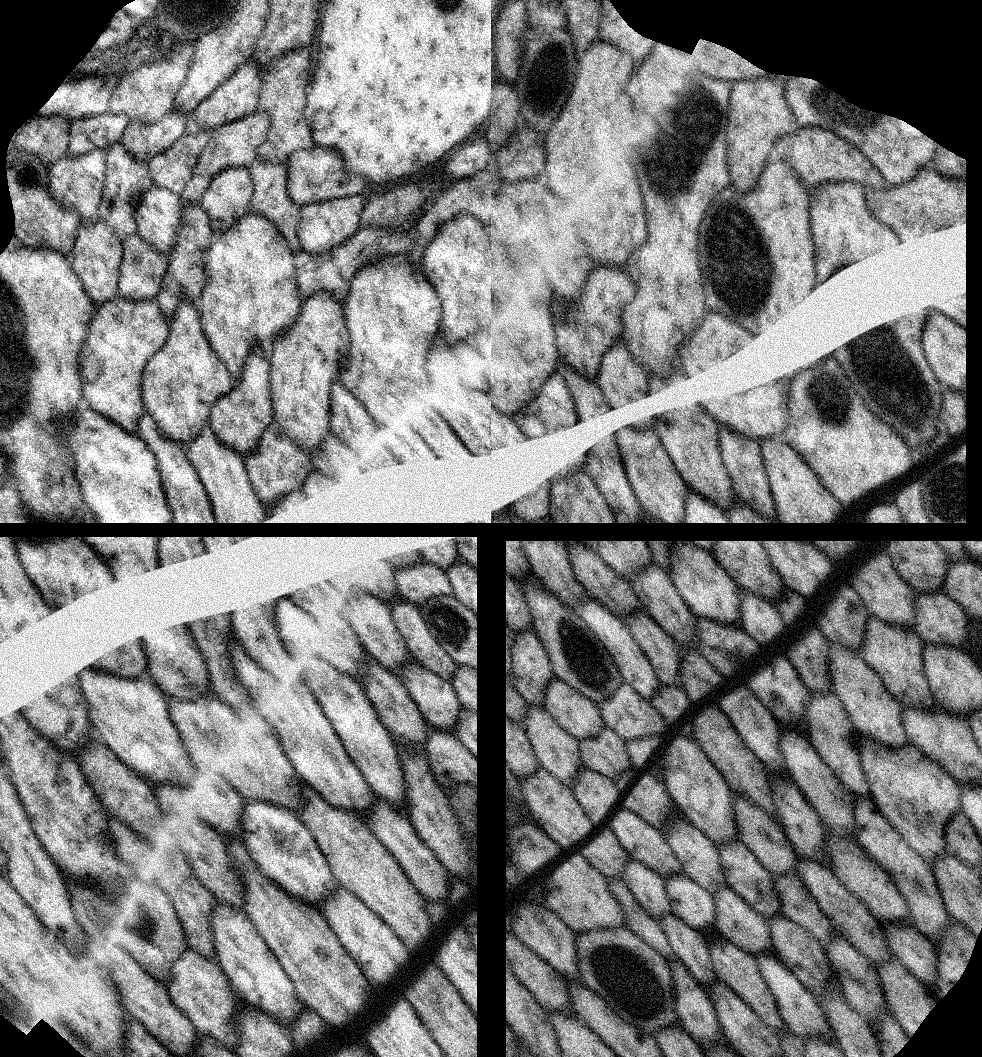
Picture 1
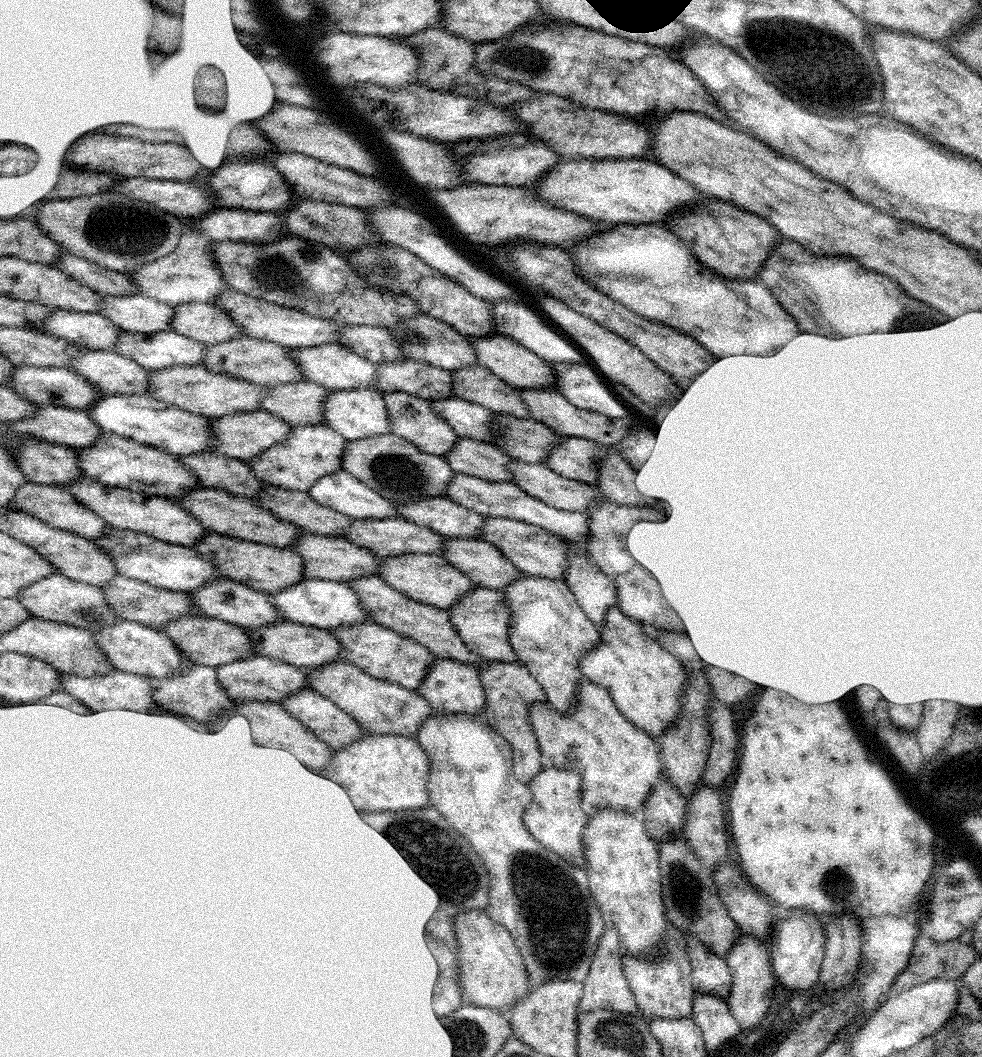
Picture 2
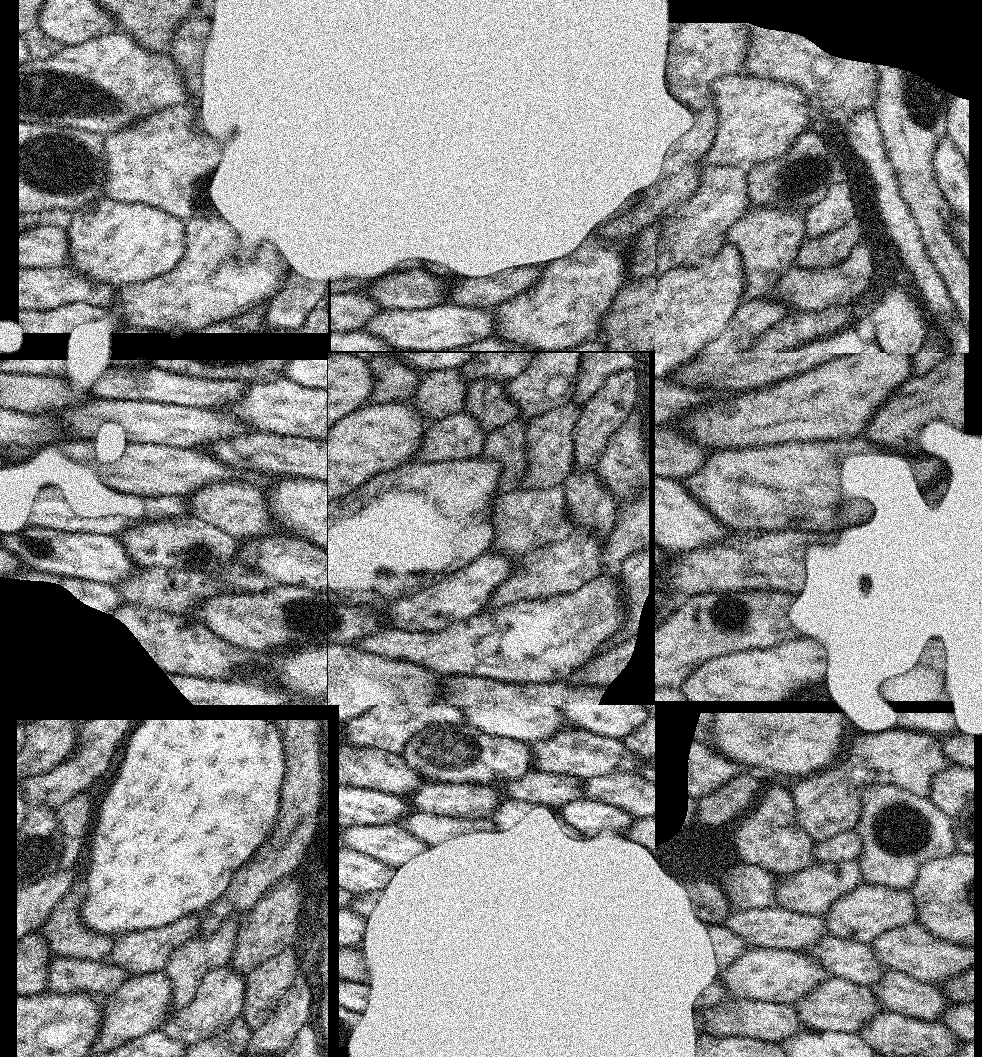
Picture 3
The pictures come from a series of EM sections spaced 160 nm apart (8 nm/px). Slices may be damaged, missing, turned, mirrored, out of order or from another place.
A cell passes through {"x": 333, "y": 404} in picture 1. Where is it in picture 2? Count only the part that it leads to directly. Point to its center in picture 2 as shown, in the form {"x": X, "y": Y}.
{"x": 620, "y": 483}

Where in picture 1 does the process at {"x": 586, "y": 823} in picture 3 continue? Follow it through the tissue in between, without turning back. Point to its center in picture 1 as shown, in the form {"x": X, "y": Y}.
{"x": 638, "y": 673}

